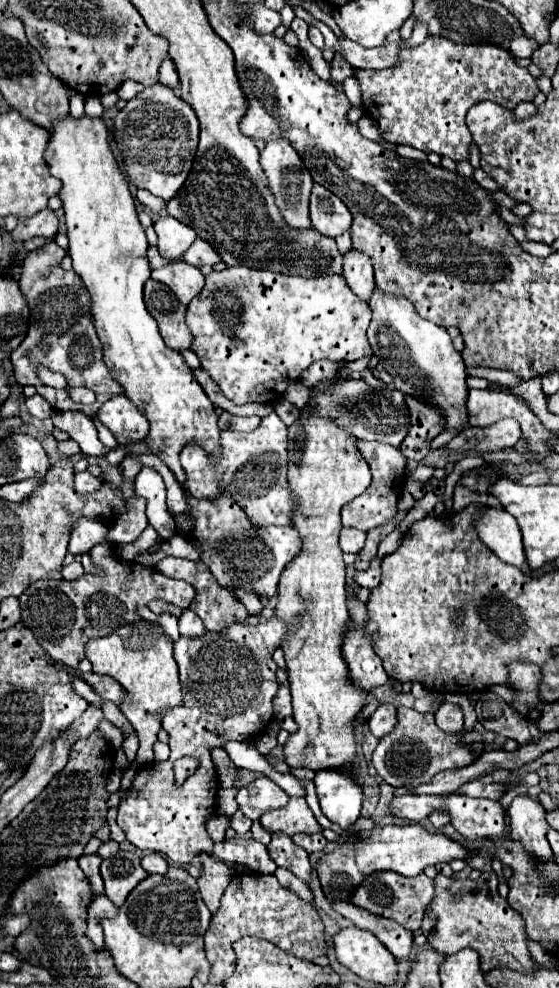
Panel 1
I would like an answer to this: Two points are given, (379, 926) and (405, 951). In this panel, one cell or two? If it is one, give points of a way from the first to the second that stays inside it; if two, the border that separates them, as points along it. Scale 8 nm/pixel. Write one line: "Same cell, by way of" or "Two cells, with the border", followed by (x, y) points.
Same cell, by way of (404, 951)

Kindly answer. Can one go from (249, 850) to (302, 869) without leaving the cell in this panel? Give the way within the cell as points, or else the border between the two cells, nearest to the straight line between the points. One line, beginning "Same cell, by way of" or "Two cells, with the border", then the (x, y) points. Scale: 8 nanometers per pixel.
Two cells, with the border (267, 847), (267, 852), (269, 853), (271, 860), (273, 860), (273, 862), (277, 864), (278, 867)

